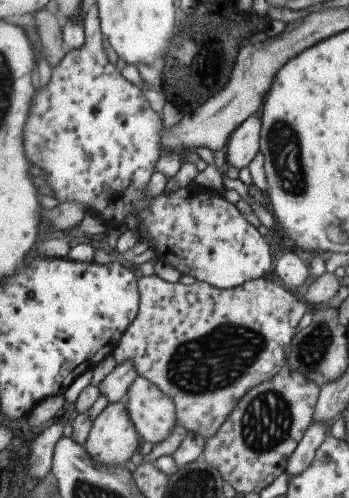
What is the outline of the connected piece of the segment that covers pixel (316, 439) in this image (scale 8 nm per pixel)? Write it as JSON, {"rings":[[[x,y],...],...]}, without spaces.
{"rings":[[[314,420],[314,424],[308,428],[305,436],[302,438],[298,451],[293,455],[293,459],[290,460],[287,471],[290,478],[301,476],[302,472],[305,472],[309,465],[312,465],[316,452],[322,445],[322,442],[324,442],[326,434],[328,434],[327,426],[317,424]]]}

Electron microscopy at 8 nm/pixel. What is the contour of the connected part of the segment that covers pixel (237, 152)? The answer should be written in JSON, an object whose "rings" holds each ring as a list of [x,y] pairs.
{"rings":[[[261,114],[249,118],[234,132],[226,149],[227,165],[236,168],[248,168],[262,148],[262,117]]]}

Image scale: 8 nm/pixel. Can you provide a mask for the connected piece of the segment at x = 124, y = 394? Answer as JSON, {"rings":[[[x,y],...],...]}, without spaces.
{"rings":[[[134,359],[120,363],[118,369],[100,385],[103,395],[109,399],[109,406],[112,403],[127,401],[133,385],[140,376]]]}

